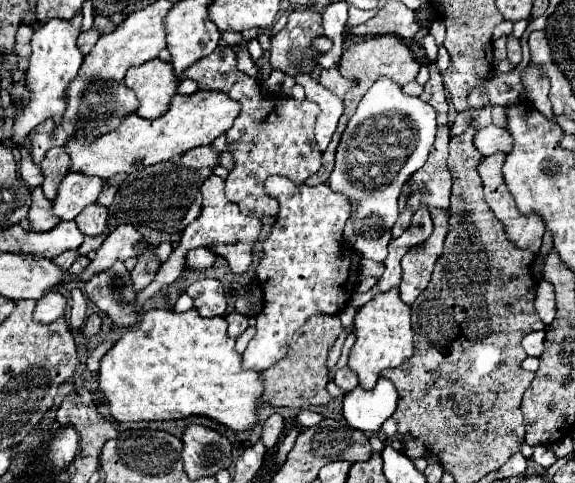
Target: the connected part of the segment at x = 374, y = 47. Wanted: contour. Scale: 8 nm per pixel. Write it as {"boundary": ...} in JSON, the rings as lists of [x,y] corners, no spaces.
{"boundary":[[[389,34],[389,36],[363,38],[363,40],[349,40],[349,42],[347,42],[347,47],[343,50],[341,62],[339,62],[337,68],[339,68],[341,76],[347,78],[347,80],[353,80],[355,86],[347,92],[347,100],[343,100],[343,102],[345,102],[345,114],[343,114],[341,120],[339,120],[337,132],[335,132],[335,136],[333,136],[329,148],[323,152],[323,166],[321,166],[321,170],[319,170],[317,174],[313,174],[313,176],[305,182],[305,184],[309,184],[309,186],[325,184],[325,182],[329,180],[329,174],[333,172],[335,148],[337,148],[337,144],[339,144],[339,138],[341,138],[341,134],[343,134],[343,130],[345,130],[349,118],[355,114],[355,108],[357,108],[359,100],[361,100],[361,98],[365,96],[365,92],[373,86],[373,82],[377,82],[381,76],[389,76],[391,80],[399,82],[399,86],[405,86],[407,82],[415,80],[415,76],[417,76],[417,72],[419,72],[419,64],[417,64],[417,60],[413,58],[411,50],[401,42],[399,36],[391,36],[391,34]]]}

